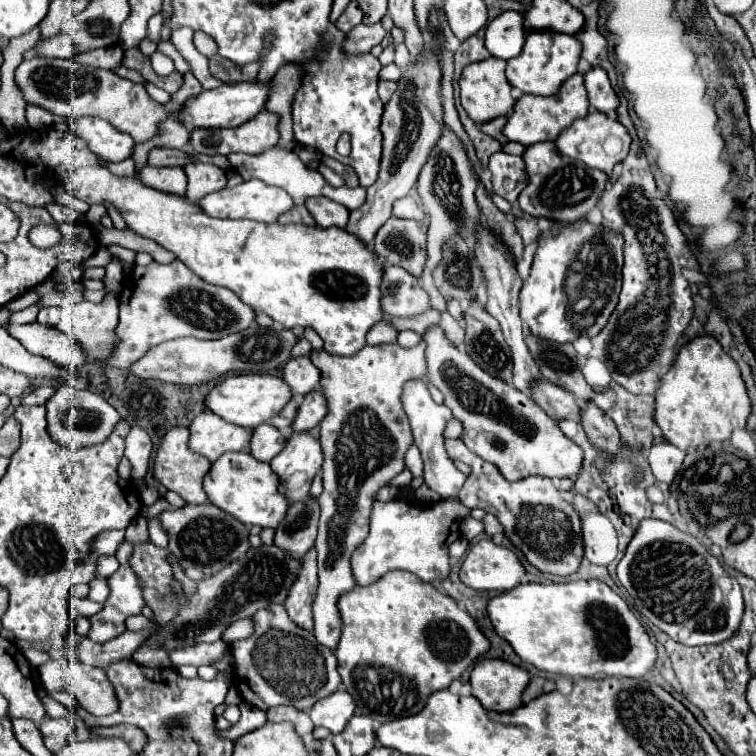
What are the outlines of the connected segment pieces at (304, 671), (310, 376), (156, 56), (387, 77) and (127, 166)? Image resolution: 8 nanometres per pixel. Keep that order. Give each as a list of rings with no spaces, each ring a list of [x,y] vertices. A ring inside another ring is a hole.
[[[268,605],[266,609],[260,609],[254,615],[254,623],[254,635],[230,645],[236,659],[236,685],[246,693],[242,695],[244,701],[264,711],[278,705],[292,705],[300,711],[308,711],[316,701],[342,687],[334,653],[320,645],[312,631],[300,629],[288,617],[284,605]]]
[[[292,357],[284,365],[282,377],[292,387],[292,393],[296,397],[300,397],[300,395],[306,395],[306,393],[310,393],[310,391],[314,391],[318,387],[320,371],[310,361],[310,357]]]
[[[162,51],[152,53],[150,61],[154,71],[159,75],[170,75],[176,71],[174,61],[166,53],[162,53]]]
[[[392,63],[388,67],[382,67],[382,71],[378,75],[378,81],[398,81],[400,75],[402,75],[402,71]]]
[[[126,159],[122,163],[106,163],[106,167],[118,177],[130,177],[130,175],[134,175],[136,163],[134,163],[134,159]]]

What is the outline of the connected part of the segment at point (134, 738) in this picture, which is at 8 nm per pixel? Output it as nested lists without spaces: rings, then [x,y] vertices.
[[[116,725],[116,727],[104,727],[104,729],[96,729],[94,735],[104,735],[104,737],[120,737],[124,739],[134,751],[144,749],[146,745],[146,735],[142,733],[142,729],[134,727],[134,725]]]

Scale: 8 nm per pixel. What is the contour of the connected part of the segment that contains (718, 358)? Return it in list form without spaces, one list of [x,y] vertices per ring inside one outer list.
[[[700,335],[688,341],[670,371],[662,375],[660,389],[656,391],[654,419],[664,437],[682,451],[690,445],[726,441],[736,427],[746,427],[748,415],[750,399],[740,369],[720,347],[718,339],[714,335]]]

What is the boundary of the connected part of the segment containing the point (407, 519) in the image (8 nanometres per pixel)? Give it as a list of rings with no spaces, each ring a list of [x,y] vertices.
[[[394,499],[390,503],[372,505],[370,533],[350,559],[356,585],[370,585],[390,571],[410,571],[426,583],[446,579],[450,573],[448,545],[458,539],[460,523],[468,515],[470,511],[454,499],[432,505],[414,505],[404,499]]]

